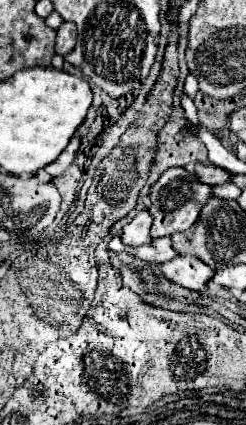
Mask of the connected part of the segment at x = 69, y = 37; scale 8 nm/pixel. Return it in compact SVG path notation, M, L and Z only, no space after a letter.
M63 22L61 28L57 30L57 44L55 44L55 52L59 56L69 54L75 48L75 40L77 40L77 28L73 26L73 22Z

